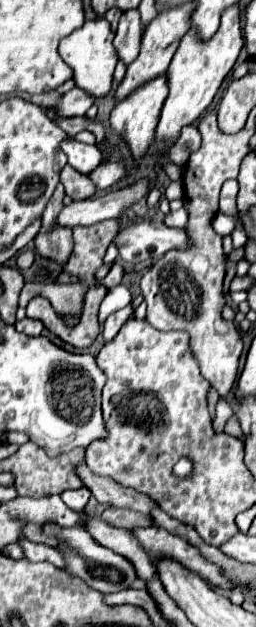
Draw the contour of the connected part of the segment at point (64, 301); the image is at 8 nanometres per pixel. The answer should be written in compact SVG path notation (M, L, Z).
M51 281L45 283L27 283L19 295L18 306L26 308L27 303L37 295L47 297L53 303L55 313L65 323L65 327L75 327L83 313L83 299L87 293L87 285L57 285Z

